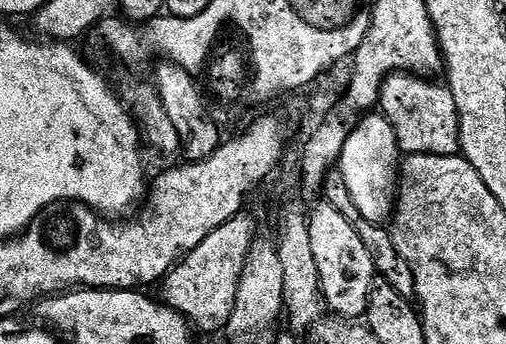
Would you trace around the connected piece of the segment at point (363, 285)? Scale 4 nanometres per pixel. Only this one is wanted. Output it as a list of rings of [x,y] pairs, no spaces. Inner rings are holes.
[[[320,201],[314,209],[309,212],[308,225],[310,231],[310,242],[314,254],[314,260],[318,267],[320,292],[325,306],[335,315],[348,320],[357,320],[367,314],[369,295],[376,284],[376,267],[372,261],[369,250],[356,229],[341,215],[337,209],[325,201]]]

